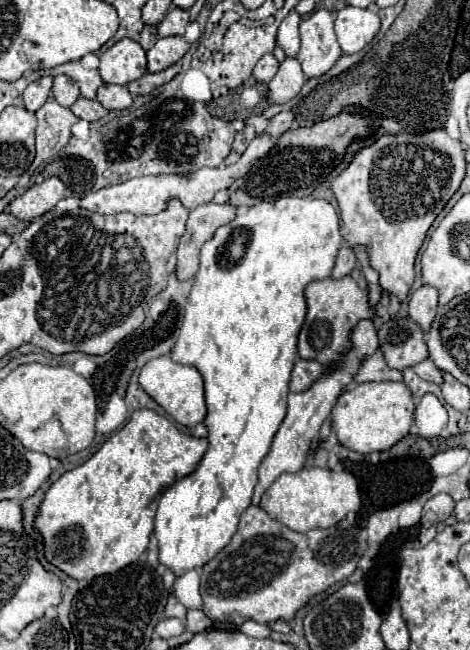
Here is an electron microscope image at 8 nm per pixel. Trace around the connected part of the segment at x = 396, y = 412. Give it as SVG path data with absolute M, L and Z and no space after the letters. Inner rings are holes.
M395 381L361 383L341 393L331 411L331 427L341 445L345 445L351 451L367 455L373 451L387 451L399 439L403 439L413 425L413 411L415 403L405 383Z

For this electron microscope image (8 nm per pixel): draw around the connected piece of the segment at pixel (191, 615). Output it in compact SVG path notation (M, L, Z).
M189 611L185 625L191 633L201 633L201 631L211 629L211 619L203 611Z

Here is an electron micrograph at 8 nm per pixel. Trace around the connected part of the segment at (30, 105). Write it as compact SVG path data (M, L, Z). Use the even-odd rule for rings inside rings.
M39 77L39 81L33 81L31 85L27 85L27 89L23 91L23 101L25 101L25 109L27 111L37 111L49 97L51 93L51 83L53 79L47 77Z

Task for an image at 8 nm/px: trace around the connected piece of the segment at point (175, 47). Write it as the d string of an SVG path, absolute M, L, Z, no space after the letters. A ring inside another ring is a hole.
M185 37L157 39L157 43L147 51L147 61L149 61L147 71L157 73L157 71L171 67L173 63L181 61L181 57L187 53L187 49L189 49L189 43L185 41Z

